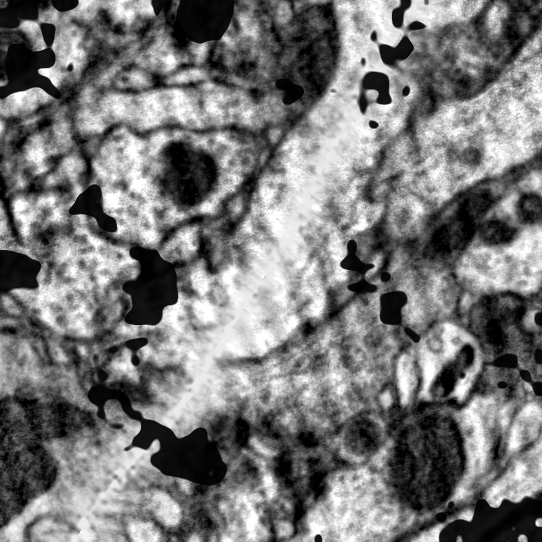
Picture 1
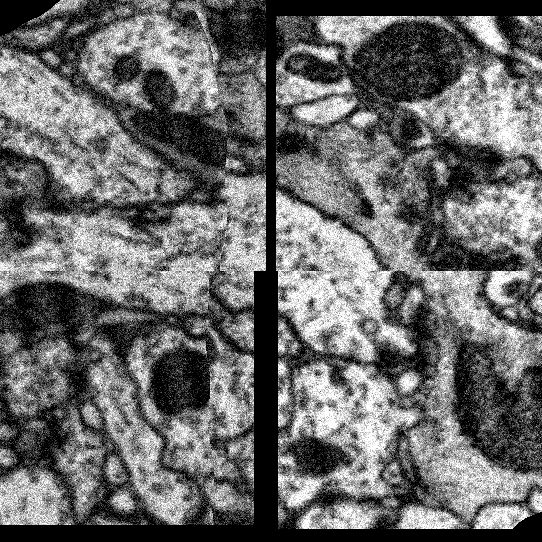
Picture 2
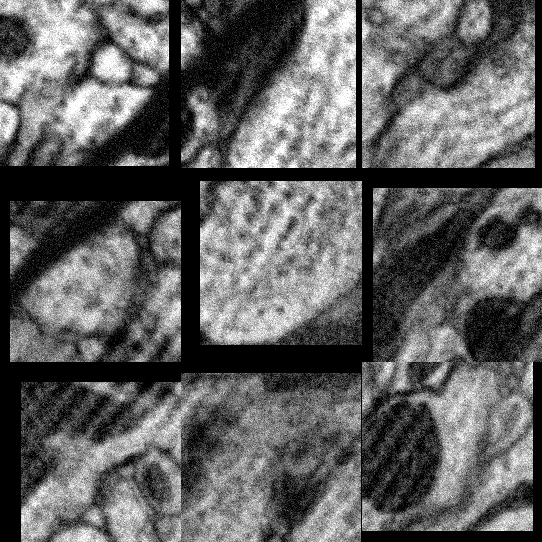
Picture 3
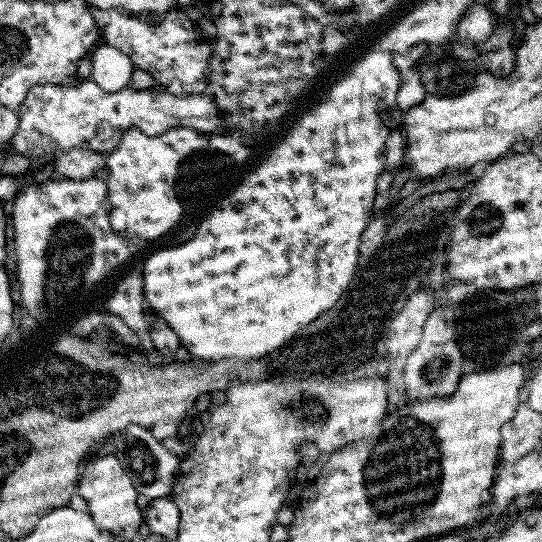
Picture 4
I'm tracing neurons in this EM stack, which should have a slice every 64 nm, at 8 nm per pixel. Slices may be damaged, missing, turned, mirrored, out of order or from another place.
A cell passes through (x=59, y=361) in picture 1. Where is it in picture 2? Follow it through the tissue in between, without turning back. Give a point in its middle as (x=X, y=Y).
(x=343, y=433)

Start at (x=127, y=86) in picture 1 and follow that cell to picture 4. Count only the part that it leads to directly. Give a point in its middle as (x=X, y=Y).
(x=142, y=81)

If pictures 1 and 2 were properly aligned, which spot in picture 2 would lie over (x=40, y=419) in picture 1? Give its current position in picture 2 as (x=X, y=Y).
(x=484, y=402)

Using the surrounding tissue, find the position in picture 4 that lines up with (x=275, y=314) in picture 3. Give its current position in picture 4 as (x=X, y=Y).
(x=256, y=328)

